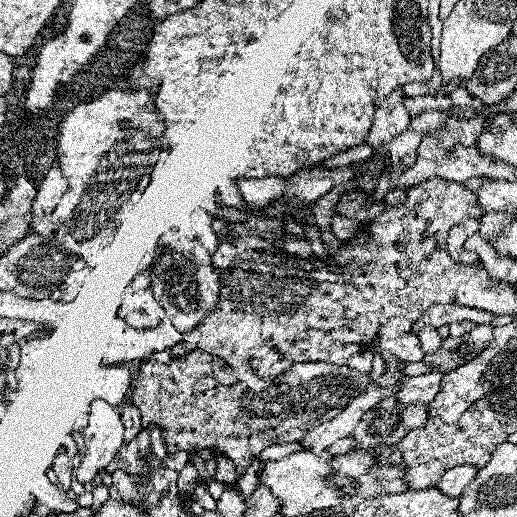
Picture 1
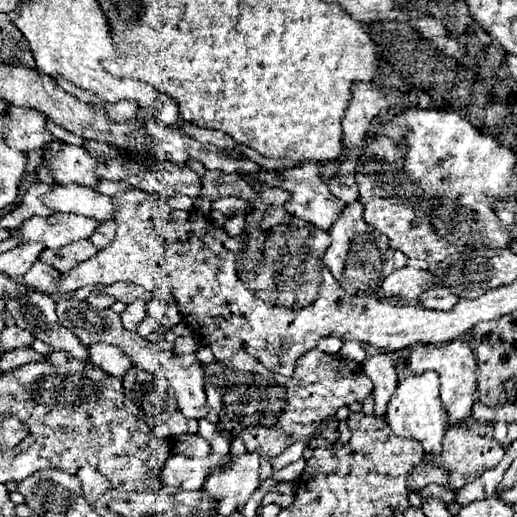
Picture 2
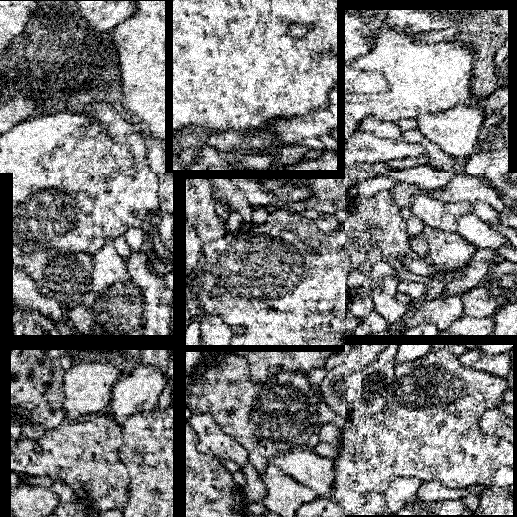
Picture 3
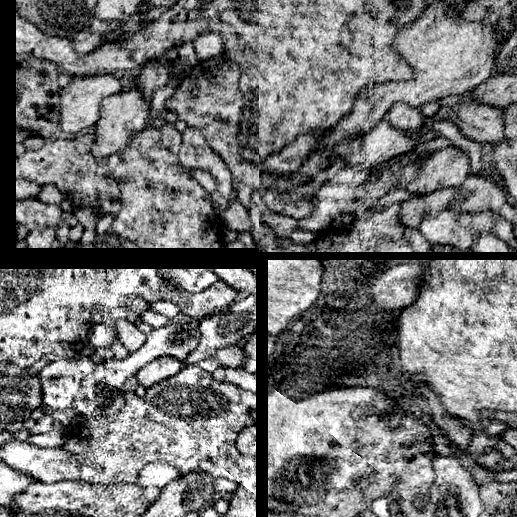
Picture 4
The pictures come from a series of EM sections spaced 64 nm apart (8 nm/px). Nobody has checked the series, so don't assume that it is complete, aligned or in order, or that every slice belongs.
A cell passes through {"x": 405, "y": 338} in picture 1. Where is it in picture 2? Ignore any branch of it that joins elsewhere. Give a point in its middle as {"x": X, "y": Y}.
{"x": 148, "y": 326}

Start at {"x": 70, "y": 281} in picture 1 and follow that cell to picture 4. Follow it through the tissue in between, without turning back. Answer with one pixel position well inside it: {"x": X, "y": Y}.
{"x": 83, "y": 43}

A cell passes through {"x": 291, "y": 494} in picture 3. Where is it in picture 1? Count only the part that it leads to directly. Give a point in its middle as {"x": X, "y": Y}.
{"x": 296, "y": 479}

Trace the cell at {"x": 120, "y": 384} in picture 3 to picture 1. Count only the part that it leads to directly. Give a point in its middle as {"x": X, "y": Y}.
{"x": 103, "y": 436}

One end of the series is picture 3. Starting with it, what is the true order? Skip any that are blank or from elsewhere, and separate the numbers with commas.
3, 4, 2, 1

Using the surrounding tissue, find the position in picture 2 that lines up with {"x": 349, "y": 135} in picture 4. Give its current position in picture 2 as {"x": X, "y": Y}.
{"x": 179, "y": 133}

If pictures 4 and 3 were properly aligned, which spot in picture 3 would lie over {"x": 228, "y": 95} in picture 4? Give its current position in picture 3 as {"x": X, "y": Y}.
{"x": 235, "y": 385}

